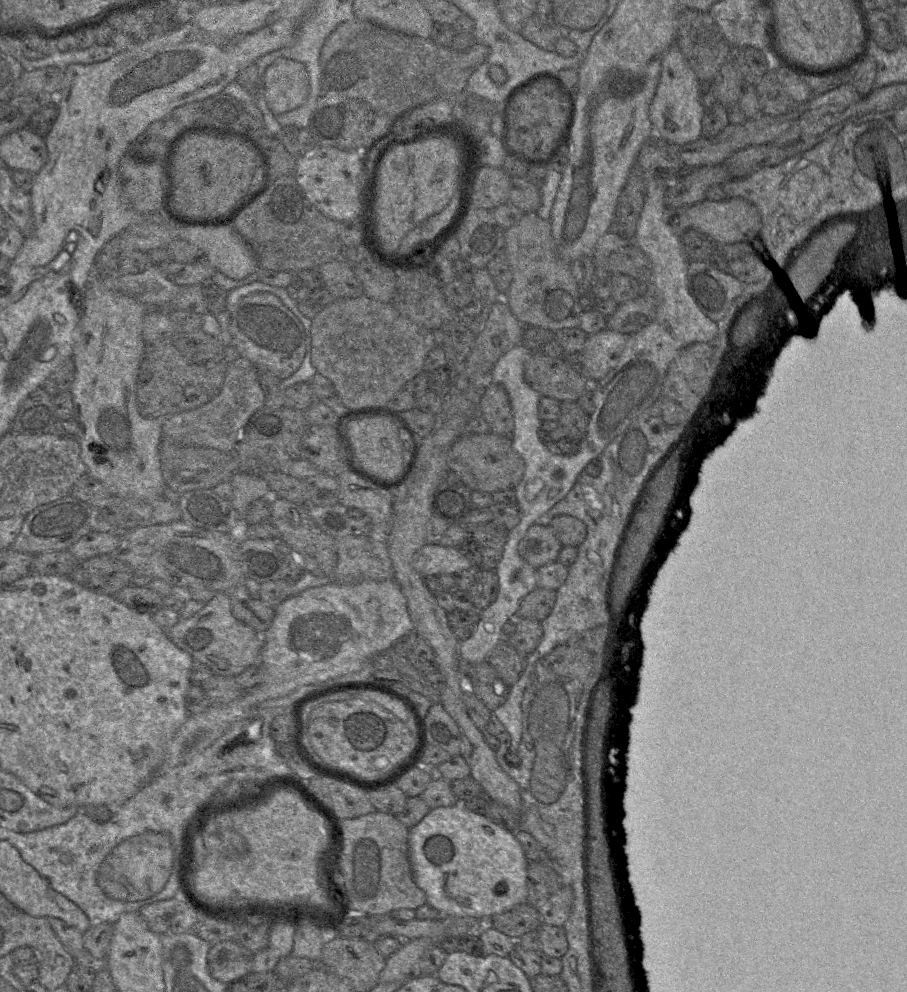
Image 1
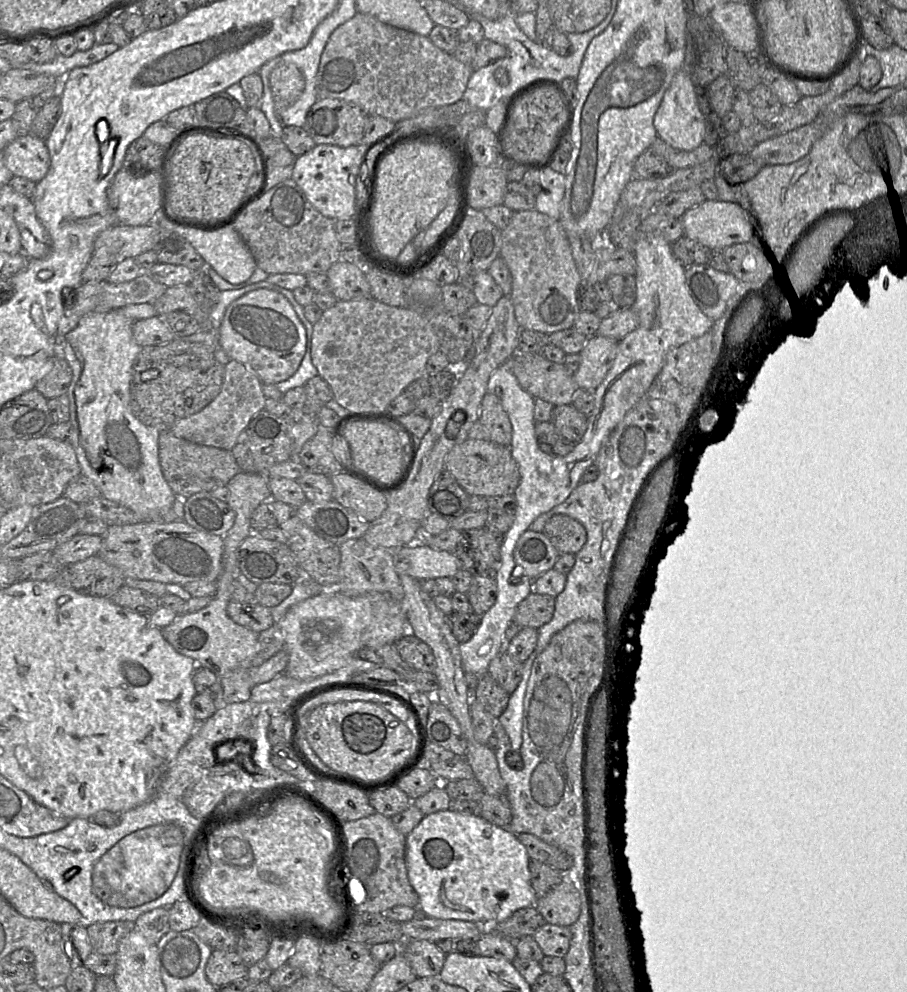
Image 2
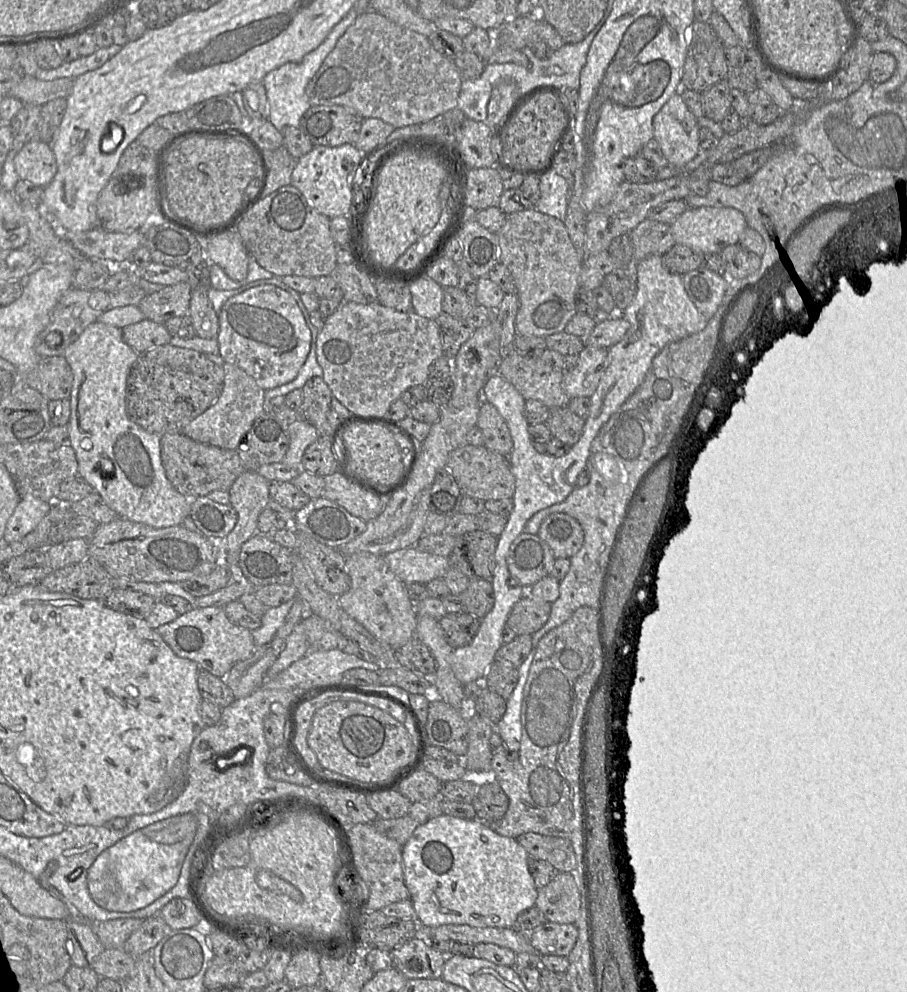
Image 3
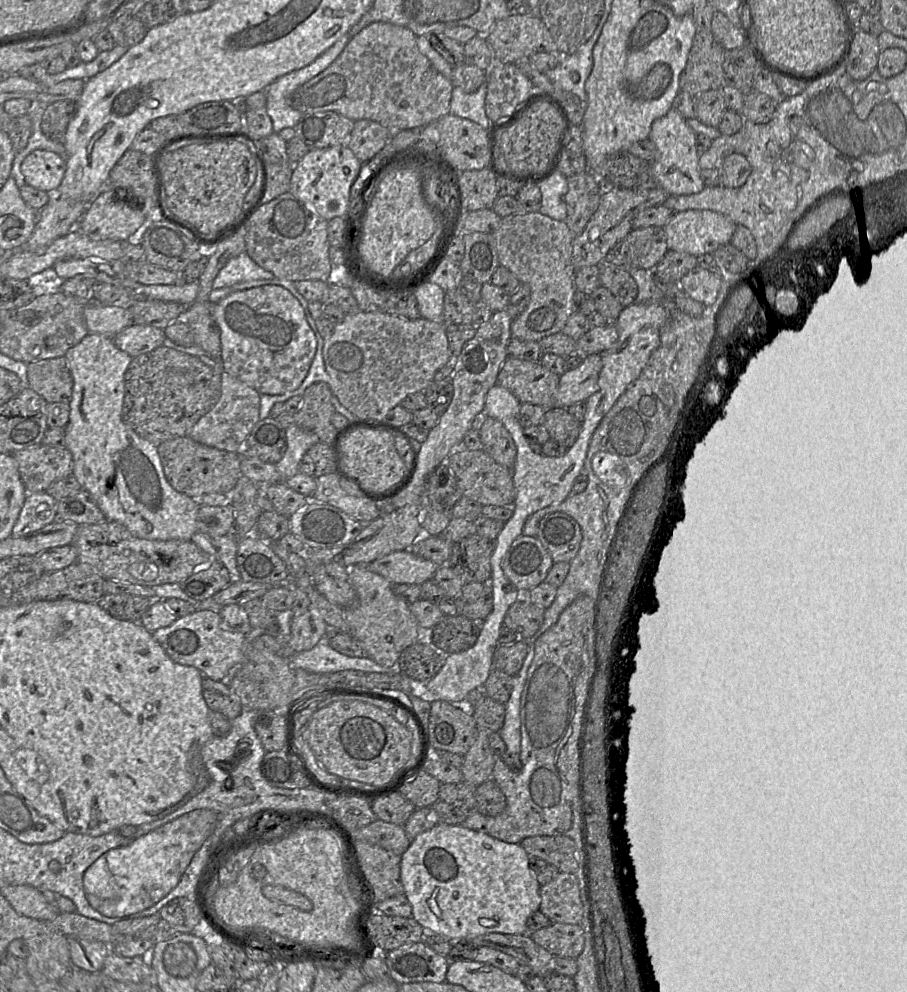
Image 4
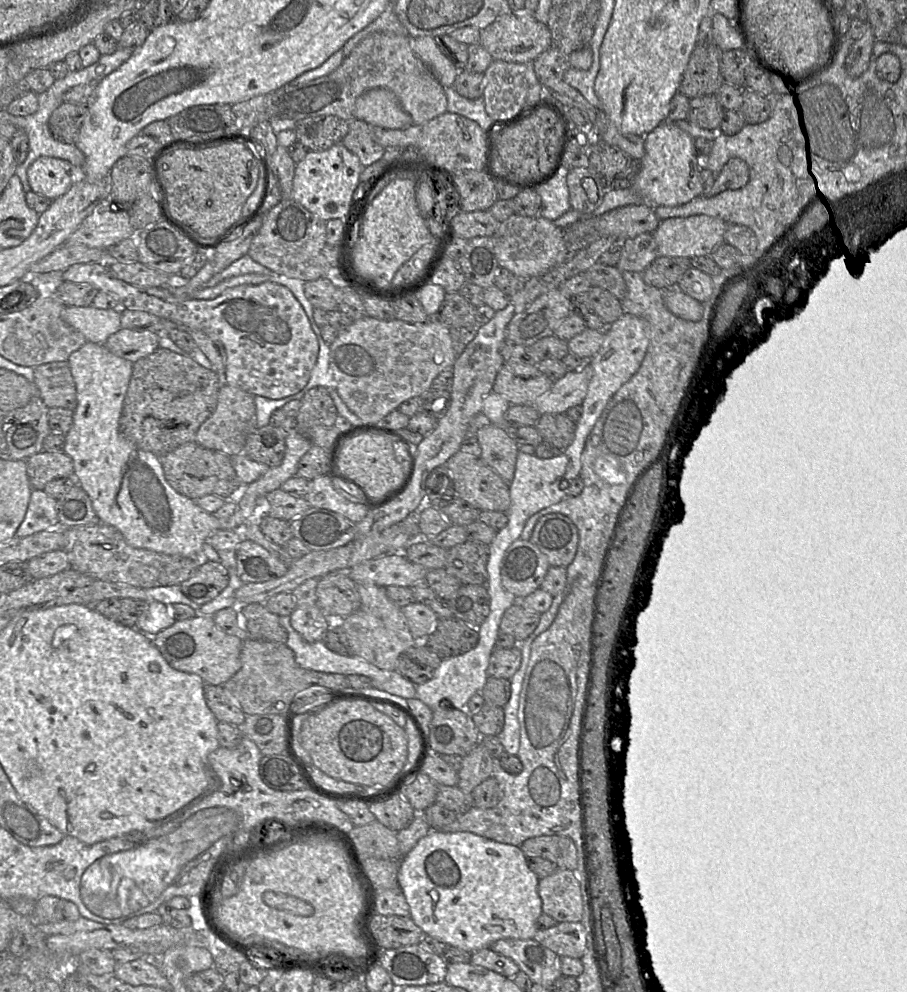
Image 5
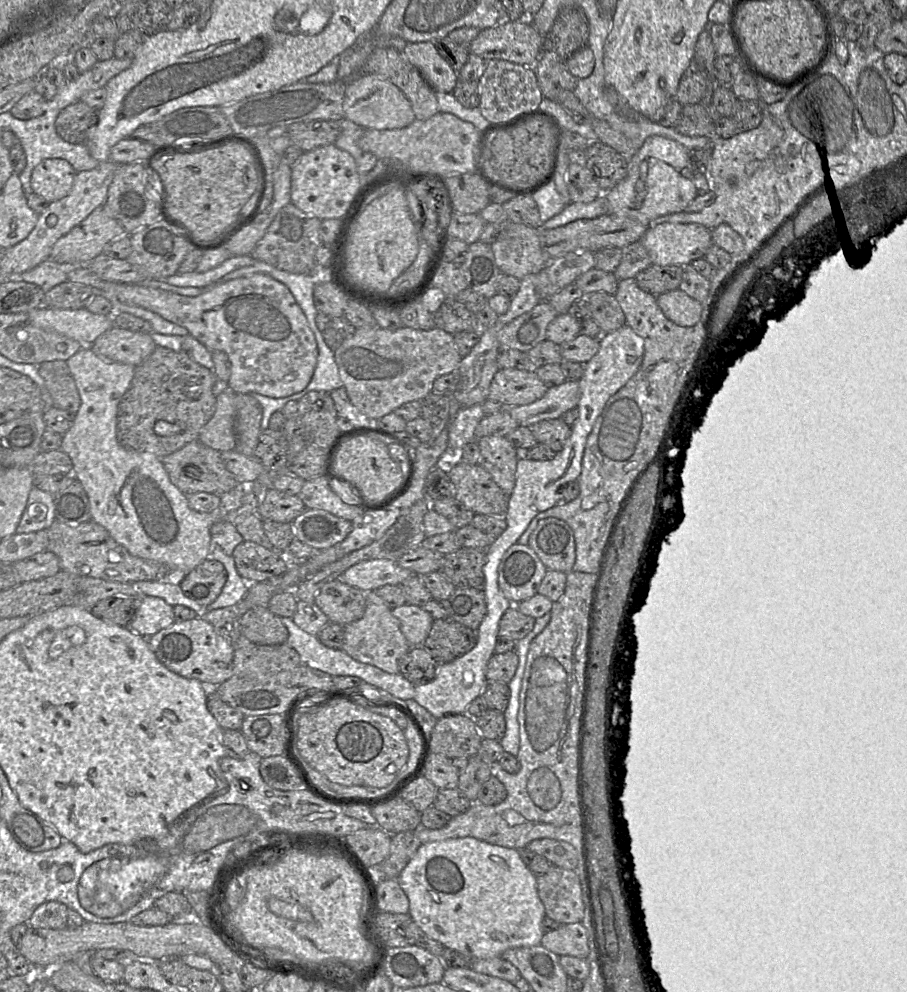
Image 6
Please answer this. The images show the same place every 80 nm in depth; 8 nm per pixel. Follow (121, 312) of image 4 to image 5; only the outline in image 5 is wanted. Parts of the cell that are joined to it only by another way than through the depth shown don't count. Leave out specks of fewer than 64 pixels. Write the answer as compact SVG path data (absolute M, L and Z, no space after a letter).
M66 306L62 319L81 332L87 341L104 344L109 336L120 330L120 309L99 309L89 306Z

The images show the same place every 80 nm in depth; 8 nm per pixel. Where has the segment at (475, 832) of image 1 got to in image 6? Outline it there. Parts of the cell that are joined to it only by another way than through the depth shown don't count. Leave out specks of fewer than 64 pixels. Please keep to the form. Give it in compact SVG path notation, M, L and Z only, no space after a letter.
M472 837L423 843L397 880L409 900L409 915L424 935L469 956L473 961L499 957L510 948L532 947L541 943L545 909L538 895L537 876L527 868L519 850Z

